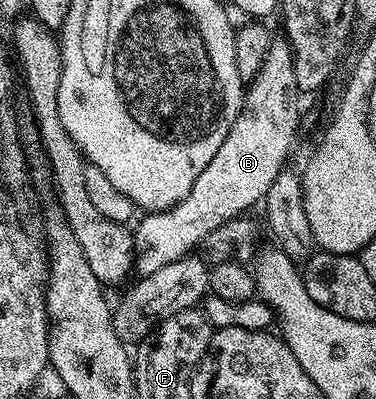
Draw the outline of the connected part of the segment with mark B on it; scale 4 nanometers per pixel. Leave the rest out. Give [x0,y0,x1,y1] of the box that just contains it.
[133,41,303,276]

